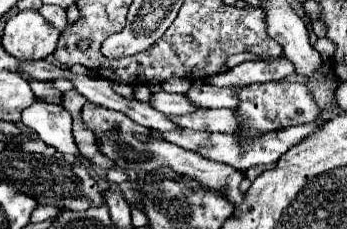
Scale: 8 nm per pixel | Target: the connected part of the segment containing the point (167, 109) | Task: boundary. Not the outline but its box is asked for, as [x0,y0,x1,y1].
[150,89,198,115]

